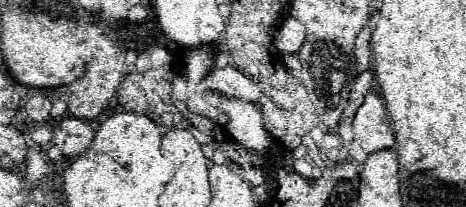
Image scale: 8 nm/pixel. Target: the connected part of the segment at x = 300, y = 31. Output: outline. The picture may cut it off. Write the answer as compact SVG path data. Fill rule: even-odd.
M288 17L286 23L282 25L280 33L278 33L276 47L282 53L294 53L294 51L298 51L302 47L304 41L306 41L306 27L298 19Z

